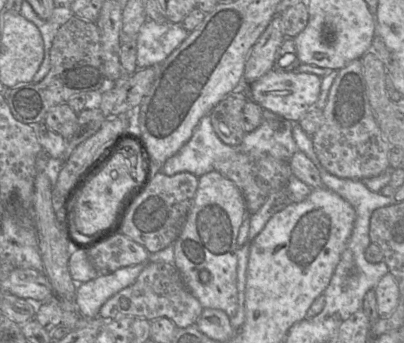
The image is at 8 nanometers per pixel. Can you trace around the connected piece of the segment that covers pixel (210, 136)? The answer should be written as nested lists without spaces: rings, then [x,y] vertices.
[[[210,115],[201,118],[189,141],[161,166],[160,172],[173,176],[189,172],[200,177],[214,171],[217,160],[227,160],[231,156],[244,154],[234,152],[232,146],[223,143],[216,135]]]

